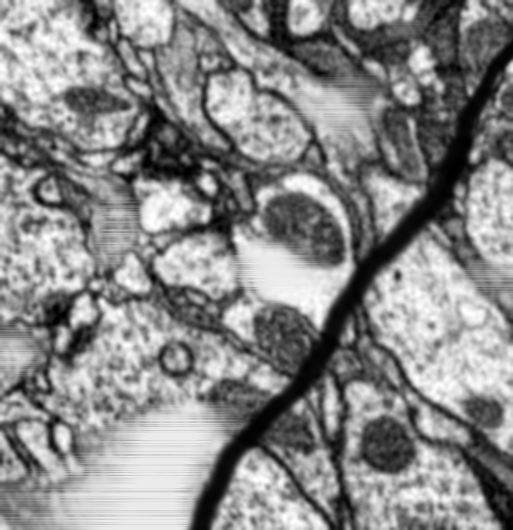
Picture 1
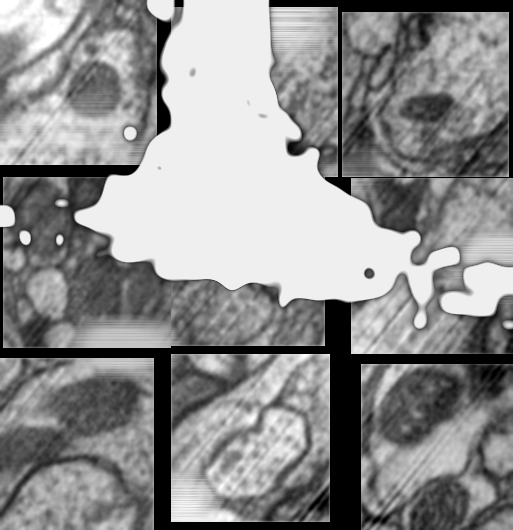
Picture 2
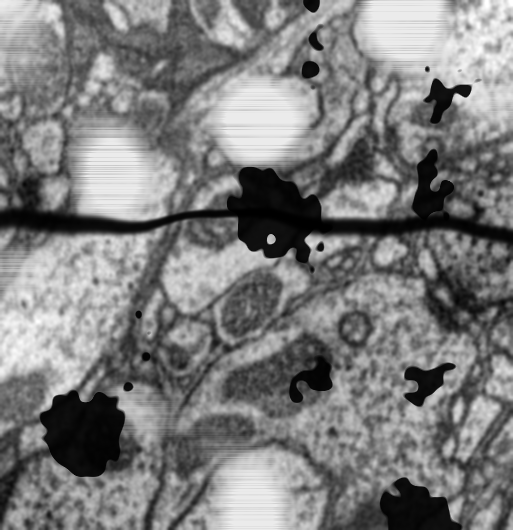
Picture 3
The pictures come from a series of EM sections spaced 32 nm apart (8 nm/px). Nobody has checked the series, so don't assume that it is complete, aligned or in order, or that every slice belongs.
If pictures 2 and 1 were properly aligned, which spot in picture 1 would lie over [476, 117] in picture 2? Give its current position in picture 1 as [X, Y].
[37, 108]

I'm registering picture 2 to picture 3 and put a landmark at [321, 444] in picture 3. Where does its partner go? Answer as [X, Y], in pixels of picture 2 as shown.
[131, 463]

